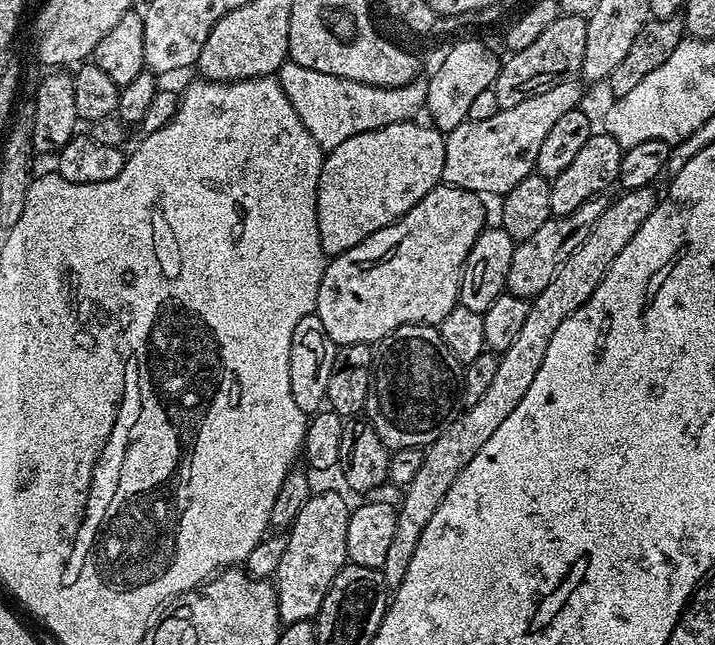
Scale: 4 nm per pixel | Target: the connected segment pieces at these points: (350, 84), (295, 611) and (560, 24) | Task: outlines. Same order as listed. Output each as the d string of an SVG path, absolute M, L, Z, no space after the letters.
M289 58L281 66L278 79L286 98L290 98L290 106L294 106L294 114L302 118L302 126L310 130L310 138L325 150L342 146L342 142L354 138L354 134L366 134L403 120L416 120L428 102L428 81L424 78L411 80L401 88L383 88L354 82L350 78L338 78L334 74L322 74L322 70L298 66L298 62Z
M317 491L298 510L291 528L287 529L288 545L274 577L281 625L312 620L320 612L322 598L330 590L334 578L349 563L346 554L346 526L350 504L336 492Z
M561 14L534 42L520 52L513 52L500 65L500 73L495 82L496 97L500 109L518 106L534 94L546 90L563 80L571 80L581 75L580 67L586 58L586 32L588 21L584 16Z

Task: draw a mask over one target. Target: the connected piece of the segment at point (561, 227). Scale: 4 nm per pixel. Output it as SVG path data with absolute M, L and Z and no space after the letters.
M603 195L595 196L593 200L588 200L578 210L574 210L565 216L552 216L546 222L542 222L537 232L530 234L530 238L519 241L514 250L514 258L510 258L510 274L508 275L507 291L514 296L531 298L542 294L546 286L550 286L550 278L586 242L590 230L594 230L594 222L602 218L602 214L608 209L609 201Z

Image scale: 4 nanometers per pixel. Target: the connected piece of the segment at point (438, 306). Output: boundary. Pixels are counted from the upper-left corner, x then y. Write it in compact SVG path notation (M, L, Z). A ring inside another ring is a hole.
M441 182L405 216L390 226L382 226L382 230L358 242L358 246L350 246L350 250L331 257L324 265L314 315L326 326L326 334L330 334L333 342L337 346L375 345L407 324L439 325L440 320L456 308L464 263L478 234L486 227L484 204L480 200L483 199L477 193Z

